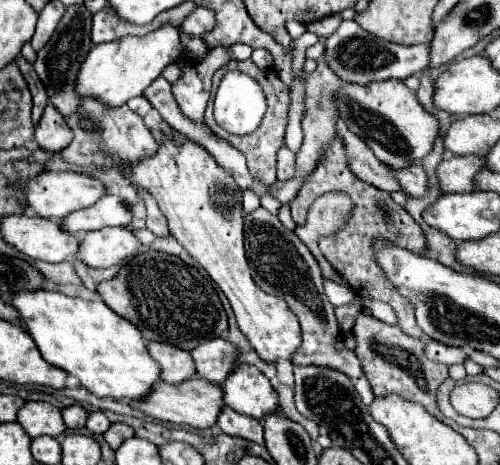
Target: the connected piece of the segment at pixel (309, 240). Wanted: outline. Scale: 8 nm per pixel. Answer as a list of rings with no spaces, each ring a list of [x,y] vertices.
[[[331,192],[317,198],[313,204],[320,204],[320,211],[314,209],[313,215],[308,216],[305,225],[297,225],[295,235],[315,255],[325,277],[329,277],[337,283],[345,283],[345,279],[341,279],[341,275],[335,273],[335,269],[329,265],[329,261],[319,253],[317,239],[333,234],[346,225],[353,207],[352,201],[349,201],[349,196],[345,193]]]

